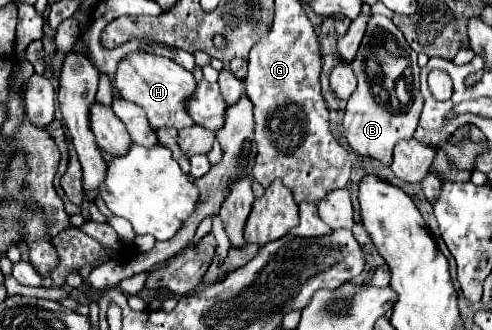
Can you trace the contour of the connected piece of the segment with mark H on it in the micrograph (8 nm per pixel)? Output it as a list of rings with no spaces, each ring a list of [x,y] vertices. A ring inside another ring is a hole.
[[[135,52],[129,54],[117,68],[115,74],[115,86],[121,92],[121,98],[141,106],[151,122],[151,126],[157,128],[187,128],[195,122],[187,114],[187,100],[195,94],[197,82],[191,72],[181,68],[169,58],[153,56],[147,52]]]

